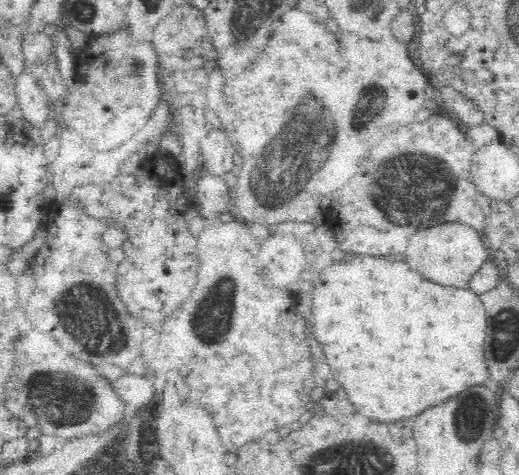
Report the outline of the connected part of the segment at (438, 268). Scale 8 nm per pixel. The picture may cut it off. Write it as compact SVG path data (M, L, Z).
M456 223L436 226L436 228L414 234L406 250L399 254L398 258L402 256L408 268L412 268L412 271L422 275L426 280L438 285L467 289L470 277L490 259L483 237L483 230L474 232L468 230L468 227L456 226Z

